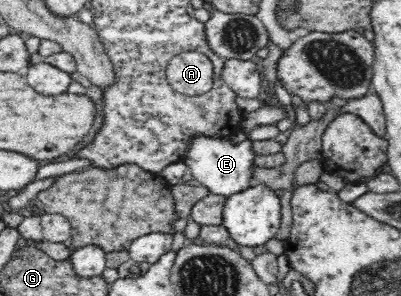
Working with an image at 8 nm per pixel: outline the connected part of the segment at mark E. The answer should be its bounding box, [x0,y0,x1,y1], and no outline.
[181,135,256,198]

